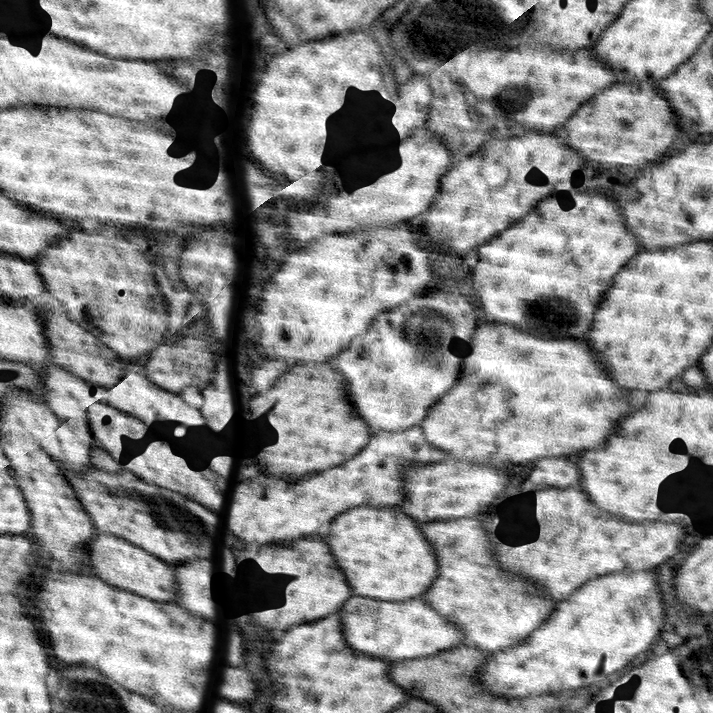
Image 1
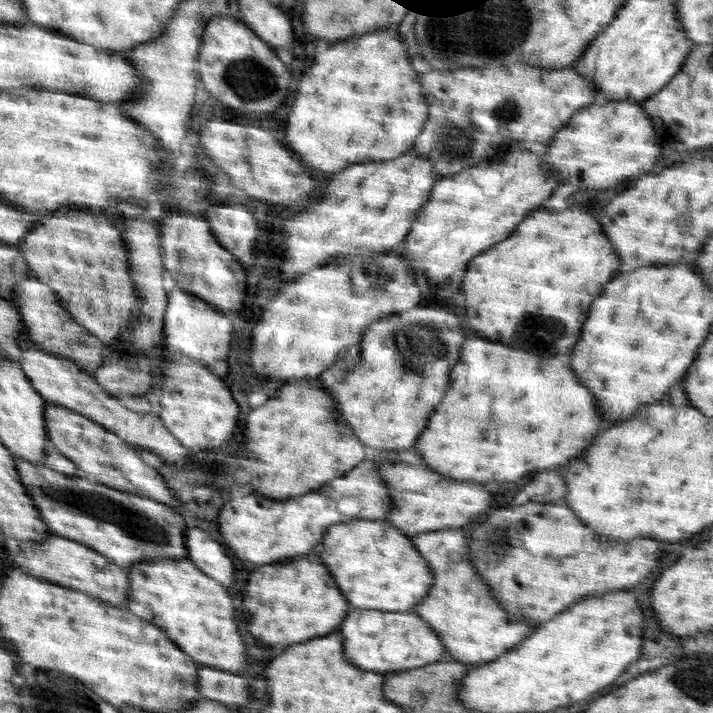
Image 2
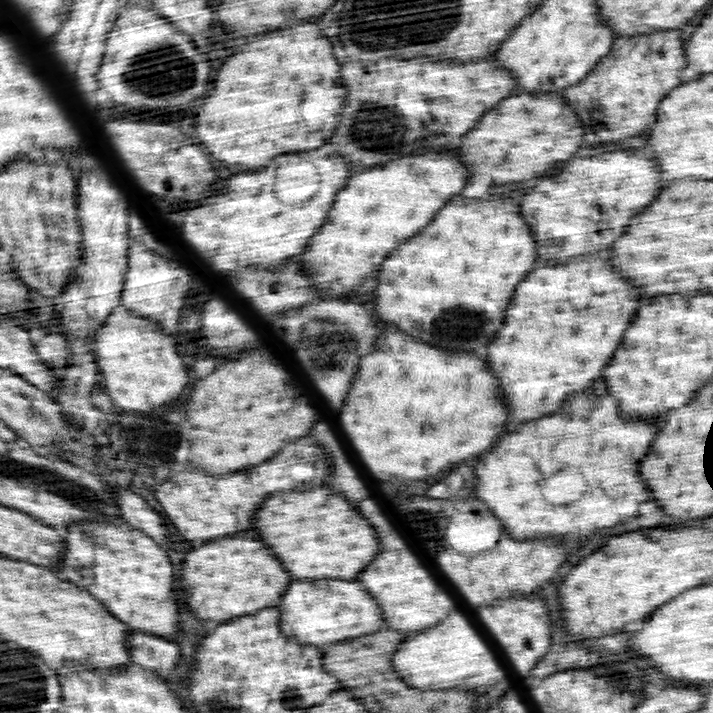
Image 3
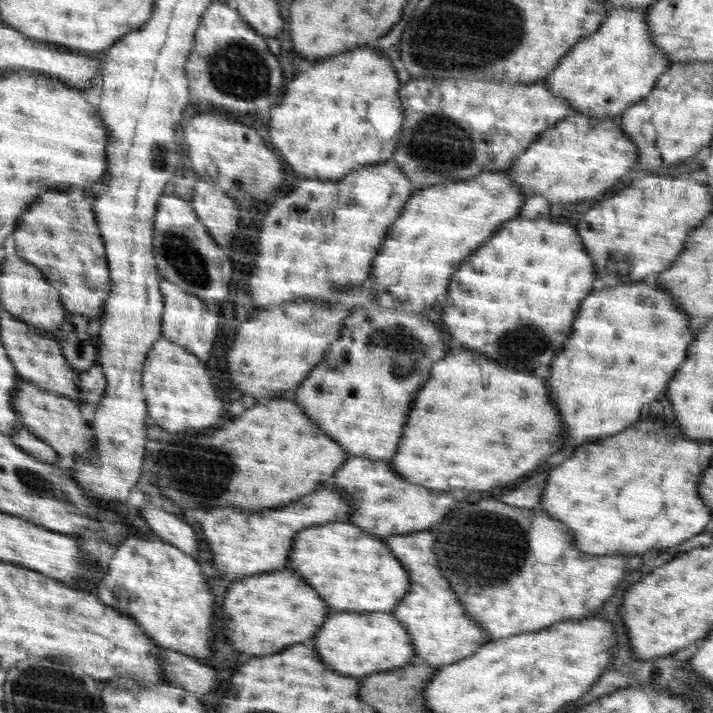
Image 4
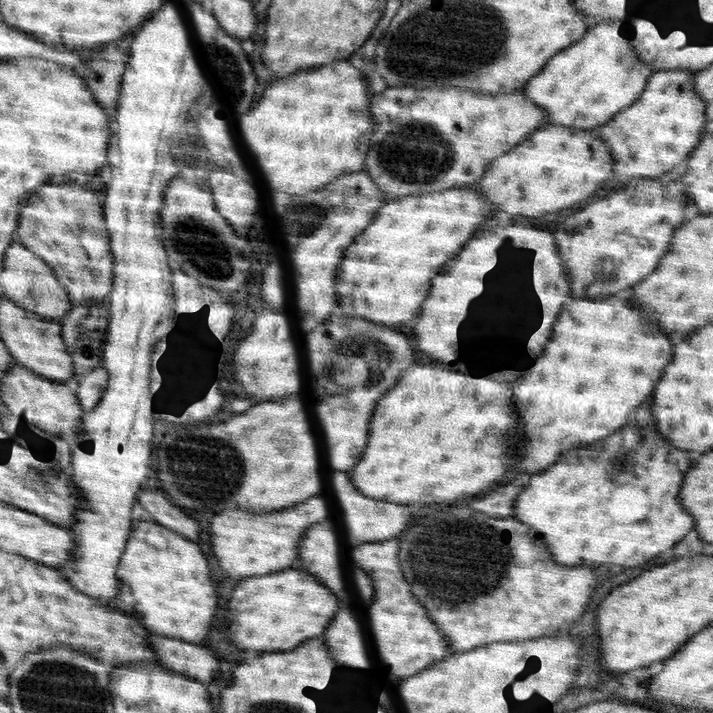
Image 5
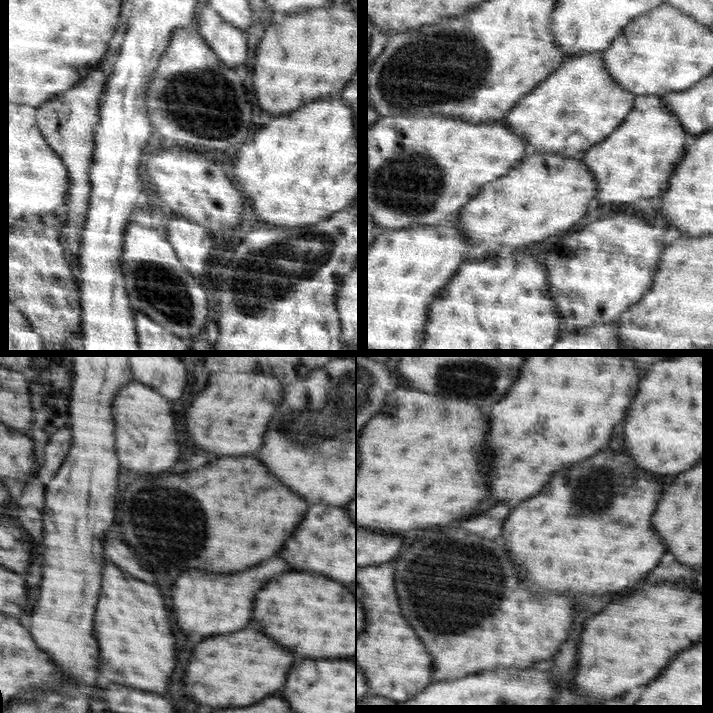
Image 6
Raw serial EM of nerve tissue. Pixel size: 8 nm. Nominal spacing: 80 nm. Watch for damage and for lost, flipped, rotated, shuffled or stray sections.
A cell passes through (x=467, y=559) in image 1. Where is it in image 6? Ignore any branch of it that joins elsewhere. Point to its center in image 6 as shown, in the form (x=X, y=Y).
(x=399, y=667)

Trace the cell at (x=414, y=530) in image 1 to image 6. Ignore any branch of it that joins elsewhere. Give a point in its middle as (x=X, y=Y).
(x=311, y=614)

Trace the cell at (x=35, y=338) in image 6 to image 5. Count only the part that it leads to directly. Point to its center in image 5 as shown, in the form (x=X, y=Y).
(x=29, y=281)

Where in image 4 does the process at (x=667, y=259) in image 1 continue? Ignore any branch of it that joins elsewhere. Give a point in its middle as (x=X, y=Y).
(x=628, y=343)

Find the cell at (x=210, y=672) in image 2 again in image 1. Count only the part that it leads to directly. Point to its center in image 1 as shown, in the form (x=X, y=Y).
(x=234, y=684)

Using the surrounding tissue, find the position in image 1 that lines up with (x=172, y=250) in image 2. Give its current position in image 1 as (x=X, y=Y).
(x=187, y=261)

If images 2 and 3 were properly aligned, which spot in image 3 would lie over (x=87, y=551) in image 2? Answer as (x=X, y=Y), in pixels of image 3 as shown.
(x=34, y=524)

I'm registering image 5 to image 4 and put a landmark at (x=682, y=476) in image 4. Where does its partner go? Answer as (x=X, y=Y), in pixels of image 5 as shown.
(x=675, y=479)

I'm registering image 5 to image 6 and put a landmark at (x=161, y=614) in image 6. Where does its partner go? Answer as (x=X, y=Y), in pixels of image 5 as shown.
(x=187, y=559)

